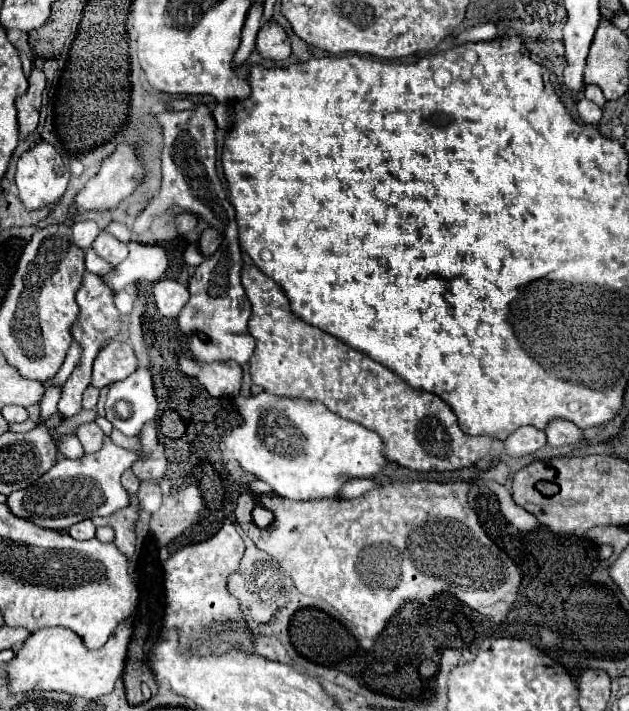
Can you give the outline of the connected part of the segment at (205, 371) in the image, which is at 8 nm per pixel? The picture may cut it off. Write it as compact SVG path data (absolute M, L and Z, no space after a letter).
M180 357L180 369L190 375L200 379L200 383L206 387L206 391L214 397L234 397L240 393L242 387L242 367L234 361L224 361L224 363L198 363L190 357Z

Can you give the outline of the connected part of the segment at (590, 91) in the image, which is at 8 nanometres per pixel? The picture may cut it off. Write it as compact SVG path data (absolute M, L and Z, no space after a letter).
M586 85L586 91L584 91L584 95L586 95L586 99L588 99L588 101L592 101L592 103L596 103L600 109L604 109L604 105L606 105L606 99L604 99L602 91L600 91L596 85Z

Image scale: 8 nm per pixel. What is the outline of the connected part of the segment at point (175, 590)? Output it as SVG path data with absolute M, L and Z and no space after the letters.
M224 521L224 525L210 539L186 545L164 561L164 629L176 629L182 651L196 655L224 655L234 645L246 653L254 653L254 633L240 609L240 601L228 591L228 577L238 571L244 555L244 539L238 529Z

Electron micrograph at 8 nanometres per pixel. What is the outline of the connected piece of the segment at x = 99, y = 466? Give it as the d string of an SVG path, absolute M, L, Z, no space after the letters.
M98 417L95 422L106 433L104 447L94 455L84 455L80 461L60 459L46 475L42 475L36 481L36 485L10 493L6 499L6 505L10 507L10 511L14 511L14 515L28 519L34 525L44 529L68 531L70 525L82 519L92 519L96 515L100 517L112 515L118 509L124 509L130 505L130 497L120 483L120 475L126 469L130 469L136 455L110 441L108 435L112 431L112 425L104 417Z

